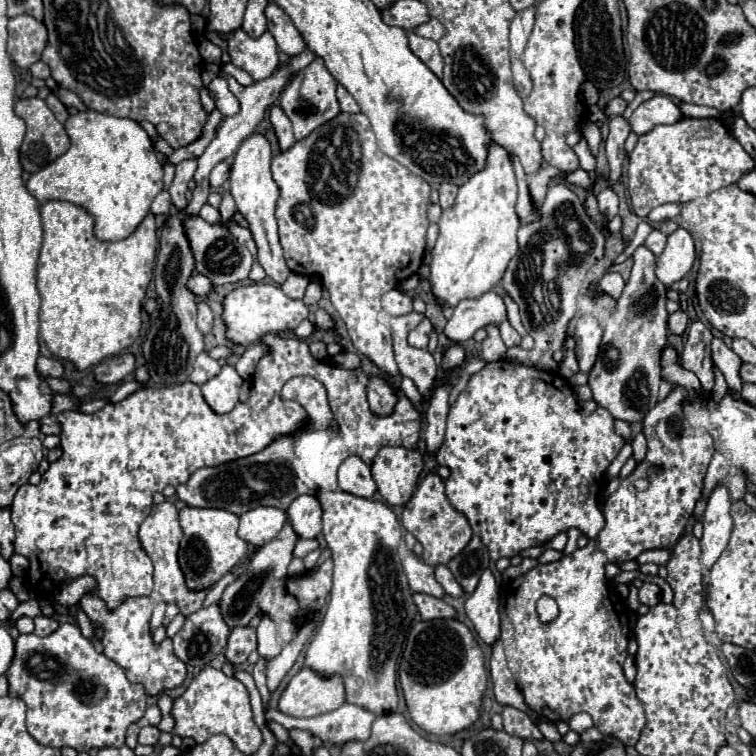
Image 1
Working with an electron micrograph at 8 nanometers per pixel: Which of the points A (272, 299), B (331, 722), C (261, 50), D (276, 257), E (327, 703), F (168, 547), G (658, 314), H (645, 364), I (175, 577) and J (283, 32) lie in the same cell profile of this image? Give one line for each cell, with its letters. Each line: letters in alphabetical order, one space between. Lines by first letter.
A
B
C
D
E
F I
G H
J

